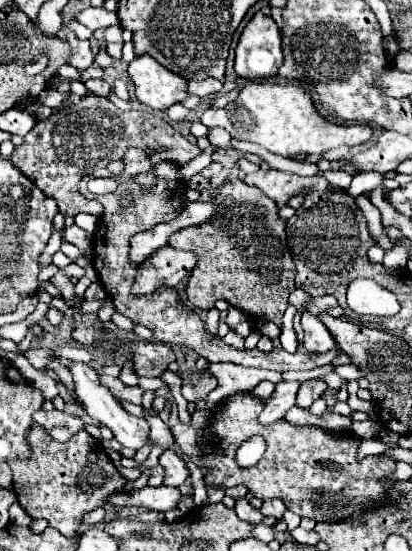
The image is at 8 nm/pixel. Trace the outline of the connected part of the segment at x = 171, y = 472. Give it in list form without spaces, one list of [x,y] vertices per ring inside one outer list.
[[[165,450],[159,458],[161,466],[165,468],[165,486],[181,486],[189,478],[189,470],[185,460],[175,450]]]

